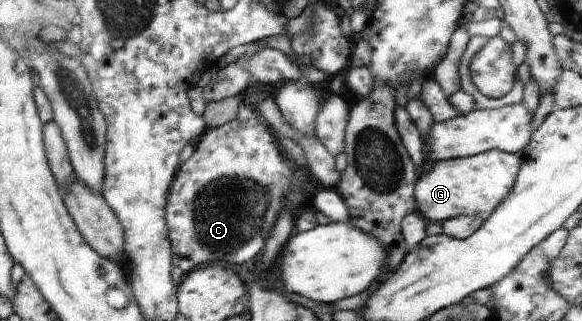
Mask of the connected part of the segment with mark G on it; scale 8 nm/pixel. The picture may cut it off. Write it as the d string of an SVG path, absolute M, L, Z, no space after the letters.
M499 149L489 150L467 158L436 161L431 168L420 173L414 189L417 212L427 222L441 224L448 219L459 216L480 217L486 220L495 208L509 195L515 185L521 165L521 154L505 153Z

